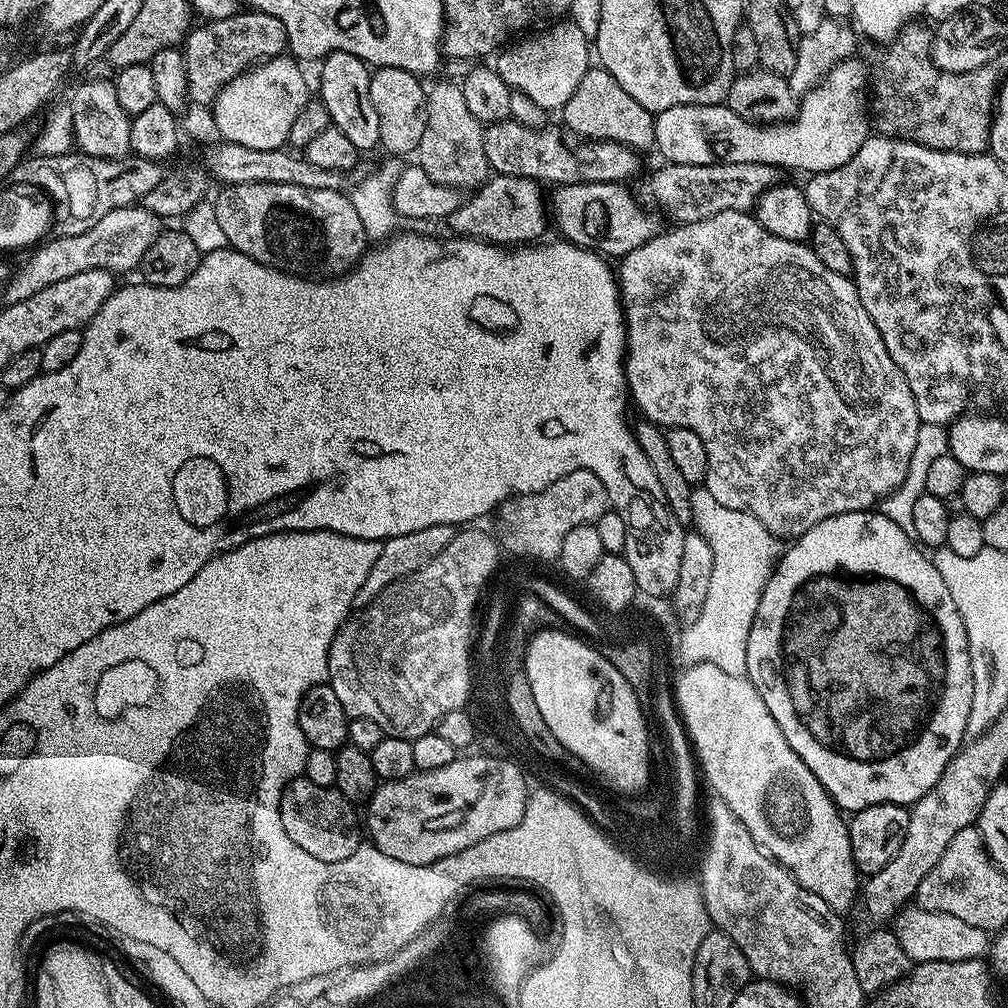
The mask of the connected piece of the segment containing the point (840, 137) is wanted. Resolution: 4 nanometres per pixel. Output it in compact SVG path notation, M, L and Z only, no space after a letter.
M857 58L838 62L828 71L825 79L815 88L803 93L796 115L790 122L761 124L744 120L734 109L723 104L683 104L670 106L670 110L655 113L655 147L660 148L663 159L669 164L737 164L758 162L775 164L777 169L797 168L803 174L815 174L846 166L854 154L868 141L870 135L870 72Z

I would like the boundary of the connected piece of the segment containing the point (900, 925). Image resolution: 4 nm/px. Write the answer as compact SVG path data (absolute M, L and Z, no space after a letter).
M908 906L895 917L894 931L902 950L906 950L909 961L916 964L926 962L962 962L987 957L990 952L989 933L954 918L954 914L927 912L925 908Z

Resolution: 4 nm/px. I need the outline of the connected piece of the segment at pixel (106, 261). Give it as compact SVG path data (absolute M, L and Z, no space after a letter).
M143 206L110 210L106 218L94 222L90 230L73 236L56 236L43 241L33 251L32 257L11 273L8 287L3 289L3 299L9 304L22 302L30 298L30 294L38 294L38 290L46 290L46 286L54 286L54 282L62 282L62 278L71 278L73 274L82 274L82 270L101 268L113 274L139 269L144 261L146 250L154 246L162 231L161 217L156 216Z

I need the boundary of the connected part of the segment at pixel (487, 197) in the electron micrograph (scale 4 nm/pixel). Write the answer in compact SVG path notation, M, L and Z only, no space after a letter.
M489 175L488 179L471 193L472 196L461 203L458 210L454 210L446 217L446 224L453 228L455 235L460 238L485 240L487 244L501 246L524 246L529 242L536 242L540 235L550 228L550 208L546 203L546 192L540 181L522 178L521 176Z

